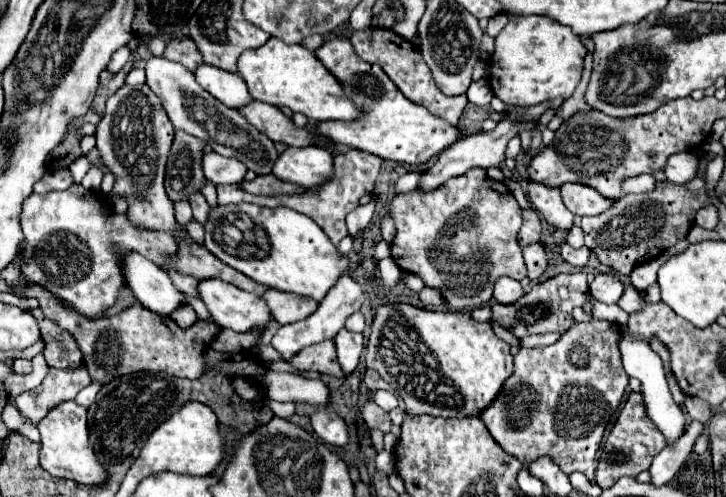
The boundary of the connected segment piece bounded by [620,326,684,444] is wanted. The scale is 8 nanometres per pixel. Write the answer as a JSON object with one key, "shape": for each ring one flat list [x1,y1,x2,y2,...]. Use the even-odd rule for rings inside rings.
{"shape":[[622,326,620,352,622,352,626,374,632,376,632,378,638,378,642,382,642,396,644,396,644,402,646,402,646,408,648,408,648,416,662,430,662,434,666,436,668,444,674,444,684,434,684,414,682,414,680,406,670,396,670,390,668,390,668,384,666,384,664,366,662,366,660,356,646,342,638,342,632,336,628,336,626,326]]}

